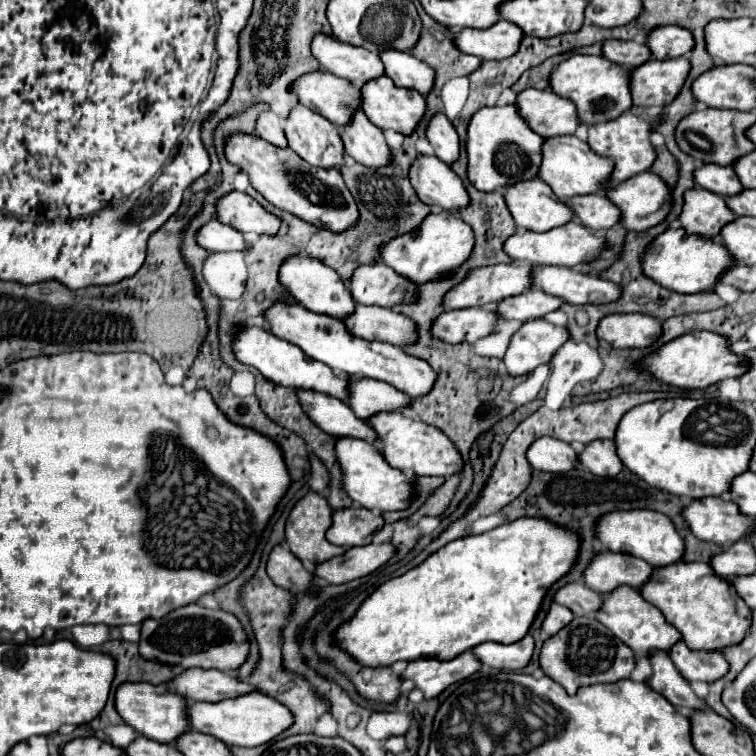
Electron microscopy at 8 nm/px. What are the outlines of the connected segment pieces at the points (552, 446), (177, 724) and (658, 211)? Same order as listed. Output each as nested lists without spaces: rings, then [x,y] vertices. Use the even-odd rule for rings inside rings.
[[[539,438],[527,450],[527,460],[535,470],[543,472],[567,472],[573,468],[577,460],[577,452],[561,440],[555,438]]]
[[[123,682],[115,692],[115,708],[119,716],[125,720],[125,724],[157,742],[175,742],[175,738],[189,728],[185,716],[185,698],[181,698],[167,686],[153,686],[145,682]]]
[[[641,172],[625,182],[619,182],[617,186],[613,186],[609,192],[607,192],[607,198],[619,208],[621,212],[621,218],[619,218],[619,224],[625,228],[625,230],[633,230],[633,232],[641,232],[641,230],[647,230],[655,224],[659,224],[667,212],[669,212],[669,188],[665,186],[665,182],[655,176],[653,172]]]

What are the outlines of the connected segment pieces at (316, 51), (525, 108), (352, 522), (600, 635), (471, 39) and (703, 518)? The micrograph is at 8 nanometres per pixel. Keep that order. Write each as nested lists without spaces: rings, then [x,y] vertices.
[[[317,32],[311,40],[311,54],[319,66],[339,78],[351,80],[351,84],[361,86],[367,80],[379,78],[383,74],[383,64],[375,52],[343,44],[335,36]]]
[[[527,88],[517,94],[515,108],[527,126],[543,138],[573,134],[579,124],[575,104],[551,90]]]
[[[341,508],[333,510],[333,524],[327,530],[327,540],[337,546],[363,546],[369,544],[373,534],[383,528],[381,512],[367,508]]]
[[[575,616],[567,626],[563,626],[559,634],[543,642],[539,666],[569,694],[575,694],[581,686],[629,678],[635,668],[635,656],[631,648],[627,648],[627,644],[623,644],[609,628],[605,628],[593,616]]]
[[[505,20],[495,22],[491,28],[465,28],[453,34],[453,44],[465,54],[473,54],[481,60],[503,60],[515,54],[523,32]]]
[[[709,496],[709,498],[699,498],[699,500],[691,500],[689,504],[685,504],[683,512],[681,512],[683,520],[689,524],[691,532],[699,538],[699,540],[705,540],[705,542],[717,542],[717,544],[727,544],[727,542],[737,542],[741,538],[745,538],[753,526],[755,526],[755,520],[753,518],[747,518],[739,512],[737,504],[733,502],[725,502],[721,500],[719,496]]]

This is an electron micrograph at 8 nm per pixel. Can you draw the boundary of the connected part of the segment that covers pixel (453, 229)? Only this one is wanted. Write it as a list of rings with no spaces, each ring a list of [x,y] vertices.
[[[445,210],[439,214],[427,214],[427,220],[423,220],[419,232],[405,232],[403,236],[391,238],[387,244],[379,244],[379,260],[391,266],[401,276],[405,276],[407,280],[423,284],[455,270],[469,258],[471,250],[473,250],[471,226],[465,224],[455,212]]]

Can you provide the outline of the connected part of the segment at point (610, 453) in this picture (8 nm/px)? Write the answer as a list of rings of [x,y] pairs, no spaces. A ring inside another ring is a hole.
[[[595,440],[587,444],[579,454],[579,464],[589,472],[595,472],[595,476],[617,476],[623,468],[615,454],[613,440]]]

